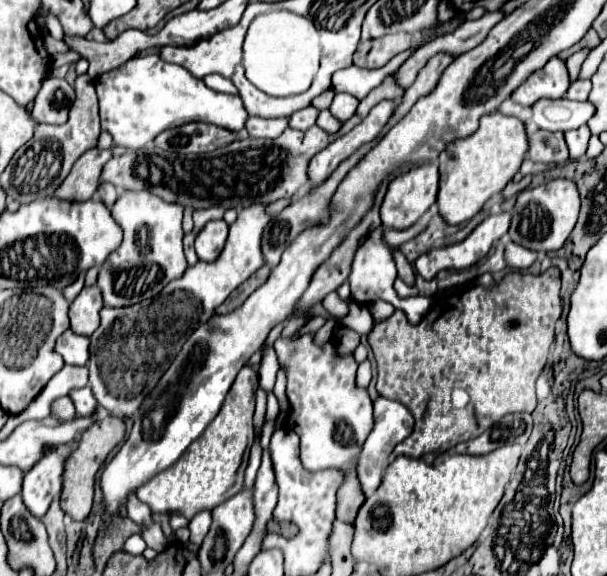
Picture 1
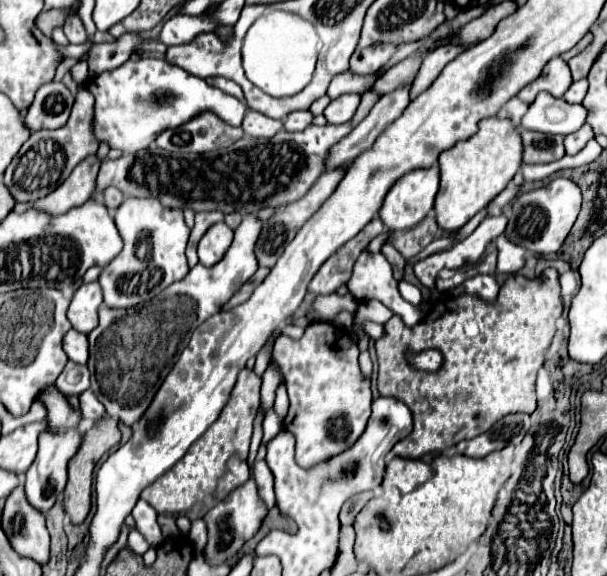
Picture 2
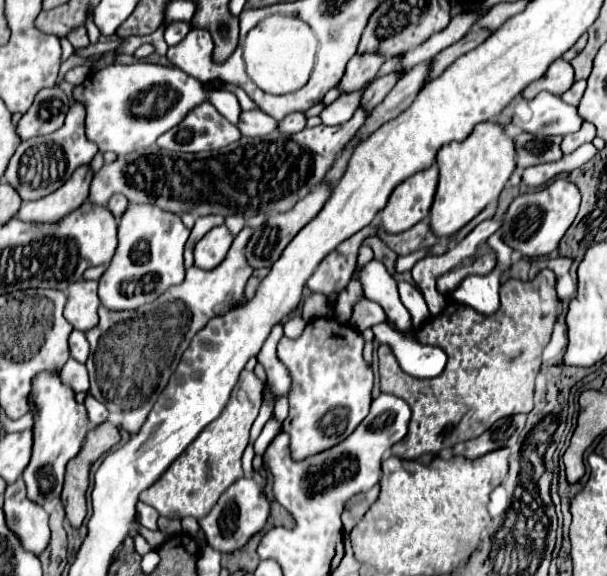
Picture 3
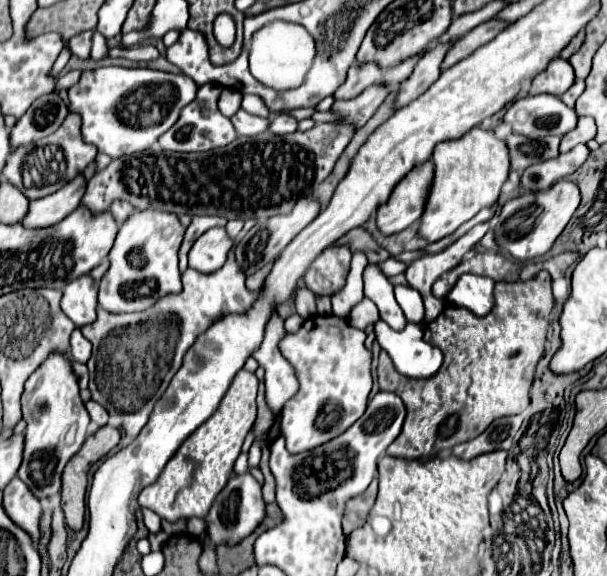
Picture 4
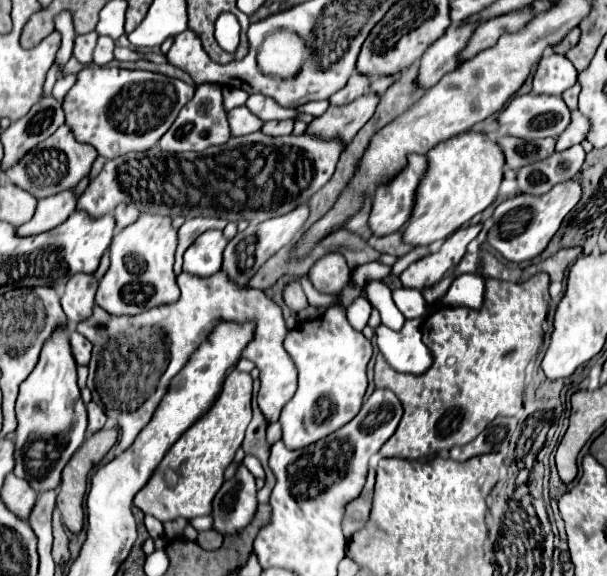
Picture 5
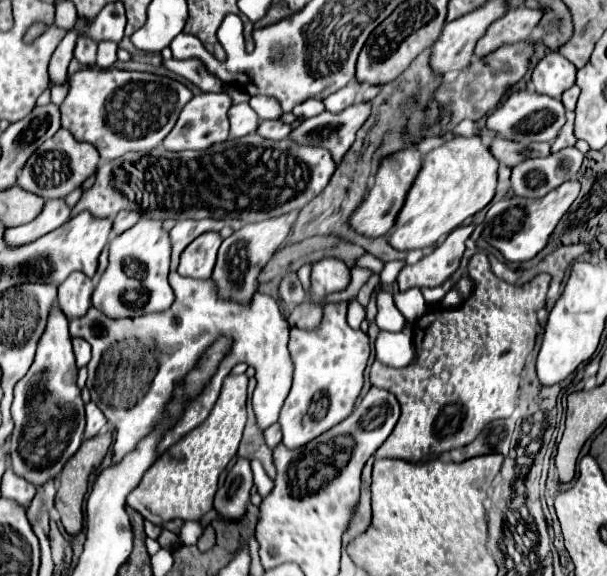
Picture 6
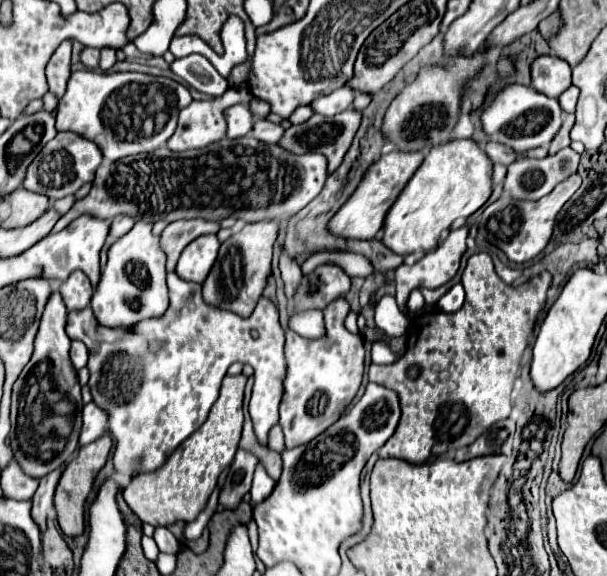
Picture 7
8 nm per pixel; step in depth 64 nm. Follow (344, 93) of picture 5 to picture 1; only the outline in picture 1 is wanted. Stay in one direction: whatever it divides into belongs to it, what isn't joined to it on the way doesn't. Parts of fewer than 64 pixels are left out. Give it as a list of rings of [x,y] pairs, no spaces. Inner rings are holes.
[[[394,34],[390,38],[378,38],[370,42],[360,42],[354,52],[354,66],[358,68],[382,68],[390,58],[410,48],[414,36]]]

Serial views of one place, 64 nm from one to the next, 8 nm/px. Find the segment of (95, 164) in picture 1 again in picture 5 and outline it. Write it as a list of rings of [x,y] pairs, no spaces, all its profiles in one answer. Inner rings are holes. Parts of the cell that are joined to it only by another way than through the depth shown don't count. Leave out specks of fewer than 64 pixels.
[[[66,190],[66,194],[56,194],[56,196],[44,198],[38,202],[34,218],[16,228],[16,236],[28,238],[34,234],[48,232],[48,230],[60,226],[74,210],[76,210],[76,198],[74,198],[72,190]]]

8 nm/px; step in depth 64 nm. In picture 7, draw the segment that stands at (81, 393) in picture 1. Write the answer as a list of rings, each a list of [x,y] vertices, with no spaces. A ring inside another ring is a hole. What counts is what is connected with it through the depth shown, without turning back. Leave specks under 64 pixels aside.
[[[94,402],[86,404],[82,410],[82,432],[78,438],[78,448],[74,450],[74,456],[78,454],[78,450],[94,440],[98,440],[100,436],[104,436],[104,432],[108,430],[108,412],[102,410],[100,406],[96,406]]]

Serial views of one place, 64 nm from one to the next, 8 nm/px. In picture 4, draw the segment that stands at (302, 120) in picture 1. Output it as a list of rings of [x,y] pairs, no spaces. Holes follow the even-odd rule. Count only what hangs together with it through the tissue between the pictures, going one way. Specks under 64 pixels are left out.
[[[276,116],[270,122],[268,130],[272,134],[290,134],[290,132],[296,132],[296,126],[298,126],[298,122],[292,116]]]

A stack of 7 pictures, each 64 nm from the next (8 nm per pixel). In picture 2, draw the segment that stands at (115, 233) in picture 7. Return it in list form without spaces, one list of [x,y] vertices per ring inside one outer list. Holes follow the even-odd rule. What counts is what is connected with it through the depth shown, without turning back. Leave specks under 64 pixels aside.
[[[110,188],[110,190],[106,190],[106,194],[104,194],[104,204],[106,204],[106,208],[110,210],[110,214],[114,216],[116,214],[116,210],[120,208],[120,204],[124,202],[124,196],[122,196],[122,192],[120,190],[116,190],[116,188]]]

